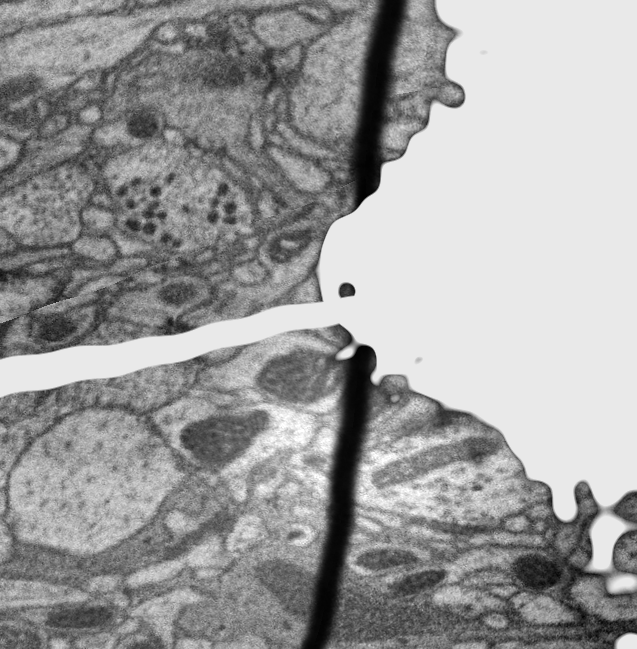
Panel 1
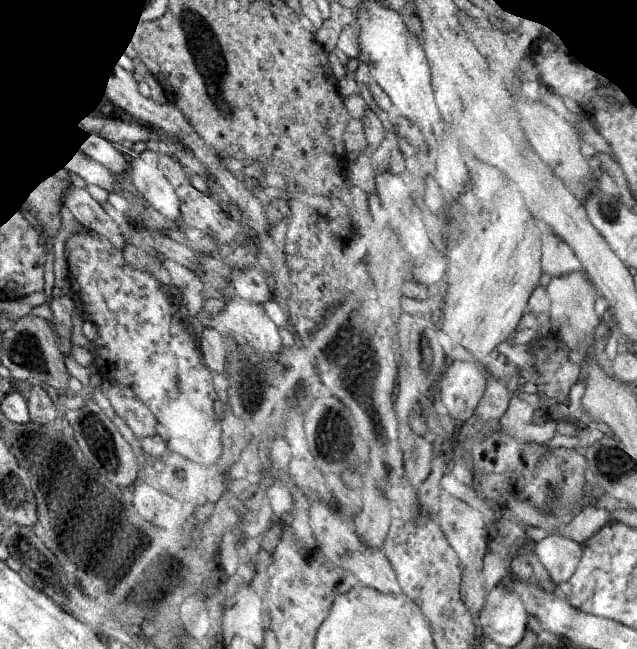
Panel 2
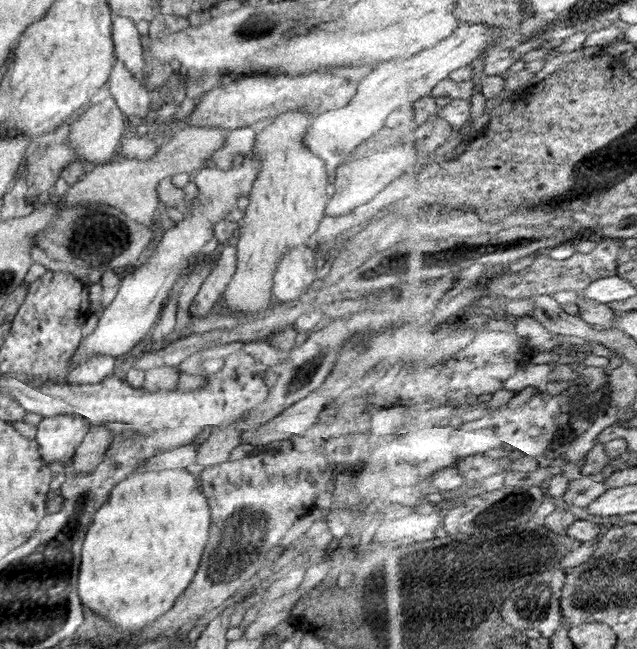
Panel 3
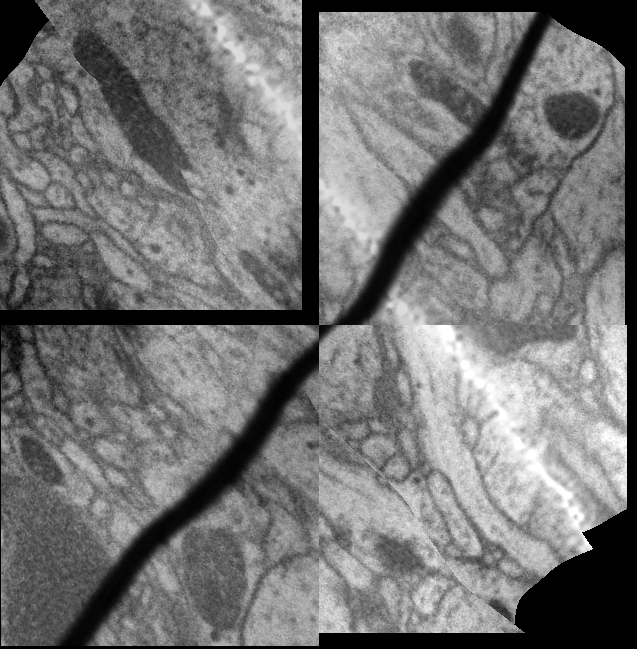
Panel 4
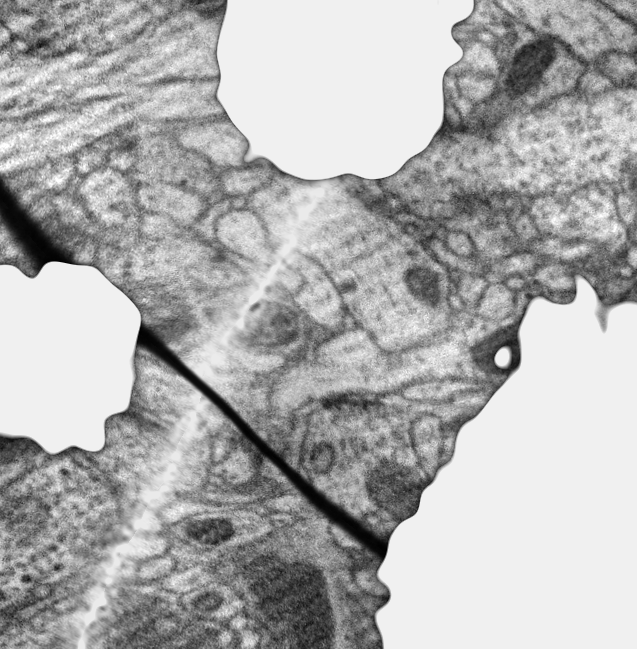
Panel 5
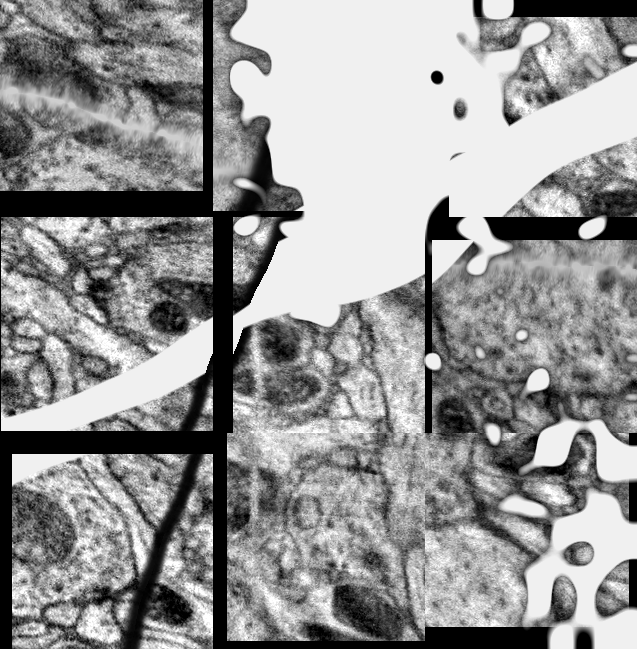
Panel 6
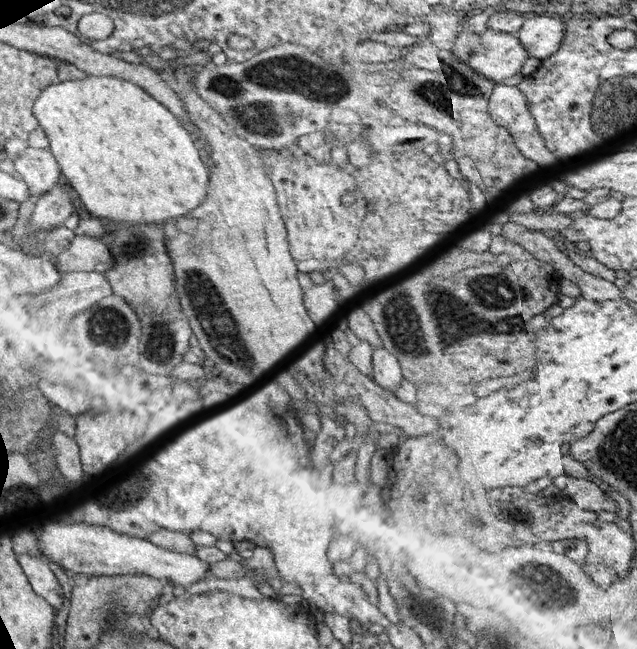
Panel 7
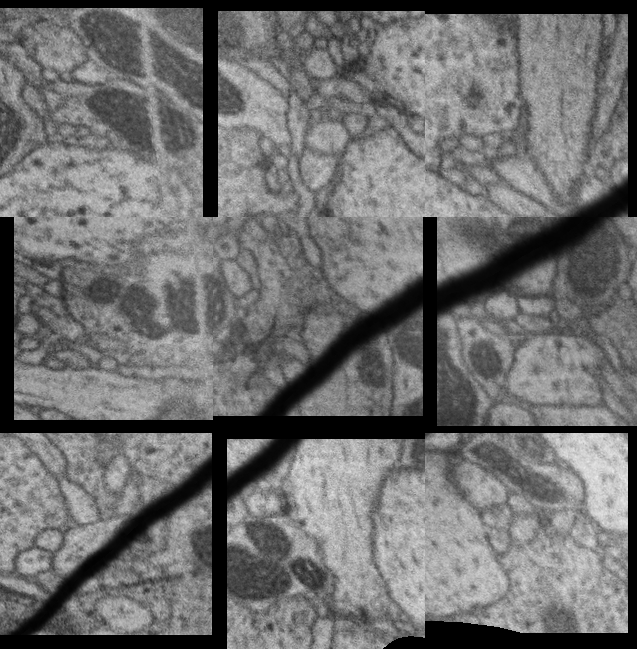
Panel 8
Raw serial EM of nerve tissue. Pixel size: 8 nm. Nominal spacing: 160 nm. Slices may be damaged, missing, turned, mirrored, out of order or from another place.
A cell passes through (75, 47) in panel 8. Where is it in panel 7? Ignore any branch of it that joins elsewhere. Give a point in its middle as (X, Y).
(606, 543)

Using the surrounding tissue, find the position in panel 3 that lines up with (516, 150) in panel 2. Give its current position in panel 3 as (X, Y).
(339, 35)

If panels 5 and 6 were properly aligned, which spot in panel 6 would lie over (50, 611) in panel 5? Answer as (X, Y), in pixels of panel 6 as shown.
(36, 627)

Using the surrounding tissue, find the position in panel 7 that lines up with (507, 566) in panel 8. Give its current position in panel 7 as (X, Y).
(33, 126)

